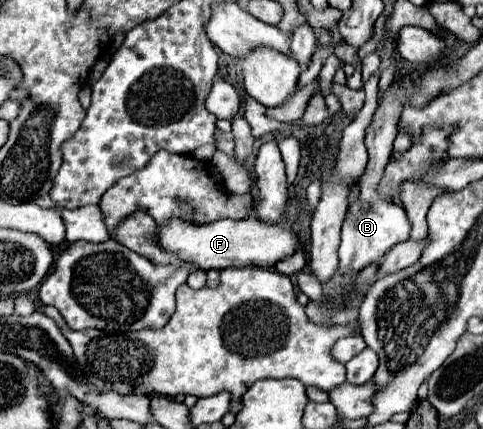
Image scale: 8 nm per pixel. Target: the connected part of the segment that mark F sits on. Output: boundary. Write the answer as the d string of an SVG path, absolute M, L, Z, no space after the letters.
M254 215L234 221L218 219L206 225L194 225L178 219L170 219L166 225L158 227L158 245L168 253L178 255L182 261L196 263L200 269L226 269L226 267L272 267L282 257L288 257L298 247L298 237L292 229L278 229L276 225L262 225Z

